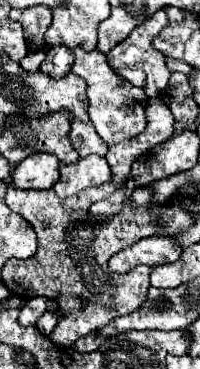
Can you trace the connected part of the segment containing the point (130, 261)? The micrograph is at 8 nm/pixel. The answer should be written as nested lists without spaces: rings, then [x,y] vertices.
[[[151,236],[115,254],[109,260],[109,268],[117,274],[123,274],[139,264],[159,266],[159,264],[177,262],[179,256],[181,256],[181,246],[177,244],[177,240],[169,236]]]

